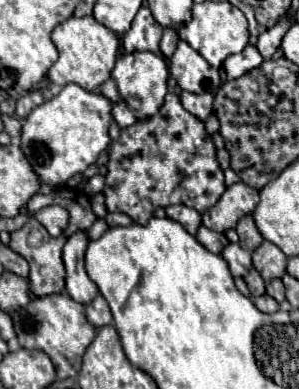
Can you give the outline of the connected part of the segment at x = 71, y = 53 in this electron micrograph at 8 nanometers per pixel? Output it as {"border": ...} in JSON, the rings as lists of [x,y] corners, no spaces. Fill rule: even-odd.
{"border":[[[71,16],[69,20],[55,26],[51,40],[59,50],[59,60],[49,68],[49,74],[47,74],[51,82],[59,86],[75,82],[85,90],[99,90],[99,86],[107,82],[119,50],[119,40],[115,32],[99,24],[93,16],[83,16],[83,18]]]}

